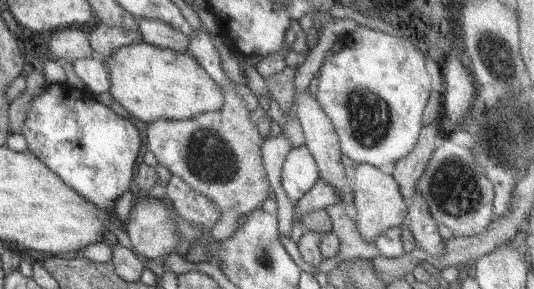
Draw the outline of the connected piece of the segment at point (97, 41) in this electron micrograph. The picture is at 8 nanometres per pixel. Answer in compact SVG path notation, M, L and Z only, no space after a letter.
M98 24L94 31L89 33L89 41L102 61L110 58L118 48L142 42L142 34L136 30L124 30L116 26Z

